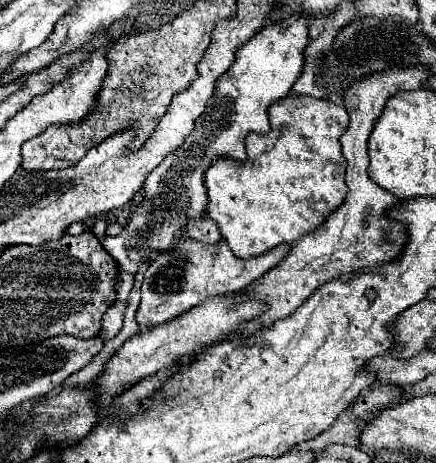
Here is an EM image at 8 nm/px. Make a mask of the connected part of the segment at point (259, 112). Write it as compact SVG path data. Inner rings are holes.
M288 18L286 22L266 26L254 38L250 38L244 46L240 46L240 50L236 52L234 64L228 68L226 74L222 74L216 80L216 90L214 90L212 98L208 100L204 114L194 124L192 134L188 138L184 138L184 144L176 152L168 154L168 158L164 158L164 162L148 174L148 178L144 180L144 186L142 186L142 200L140 200L140 204L134 206L122 232L117 236L105 236L102 246L116 260L120 270L136 274L144 262L150 262L160 252L174 250L178 246L178 238L184 238L190 218L206 216L208 194L206 194L206 186L204 186L204 174L206 174L208 166L212 166L212 160L224 158L224 156L228 156L236 162L244 162L246 136L250 132L268 132L270 130L270 122L268 122L270 104L286 98L290 88L294 86L294 82L300 78L300 72L304 66L304 50L308 46L308 22L310 22L308 18Z

